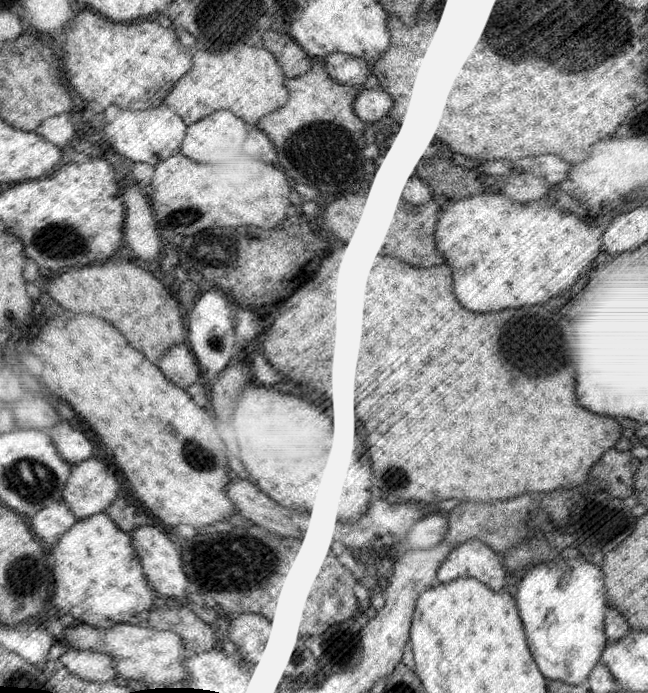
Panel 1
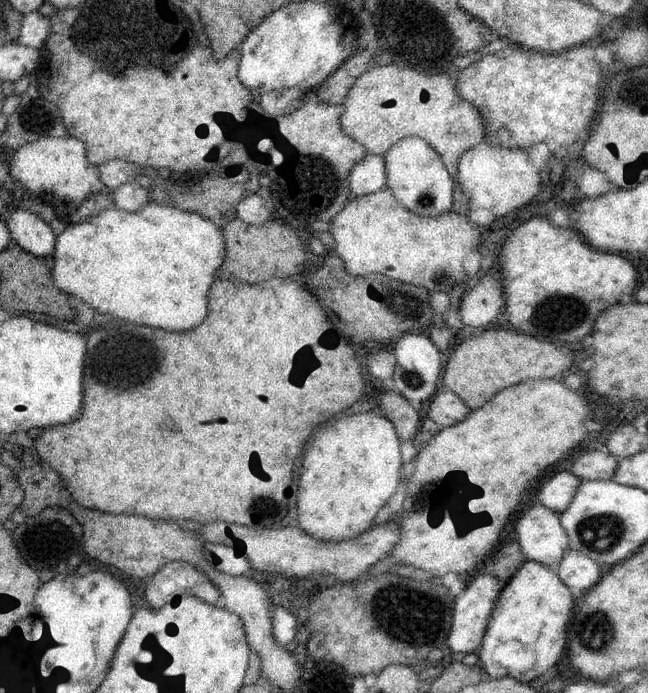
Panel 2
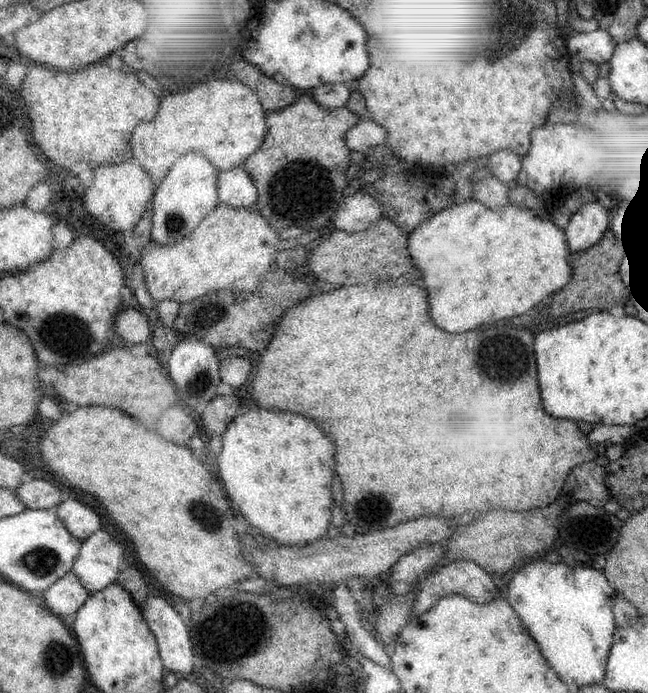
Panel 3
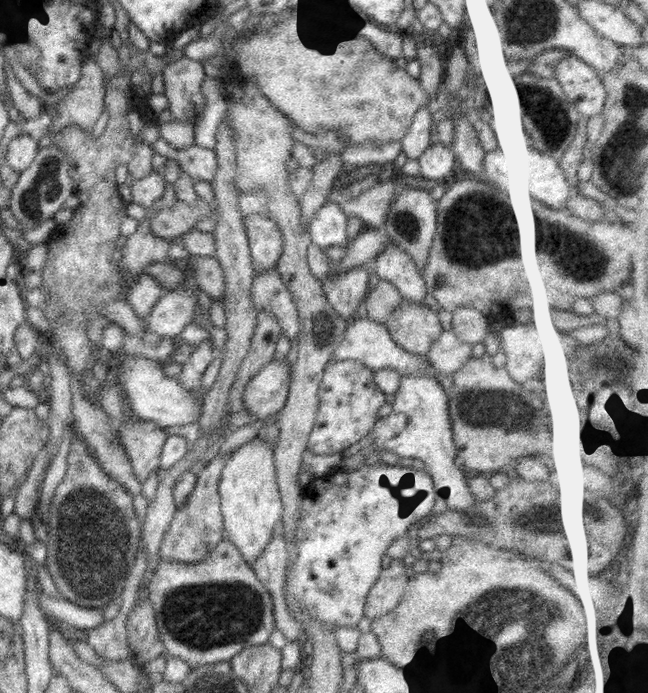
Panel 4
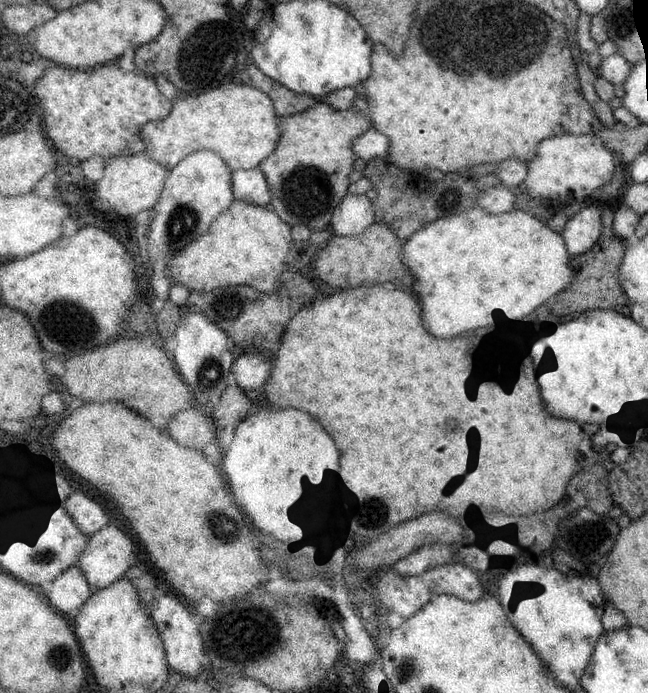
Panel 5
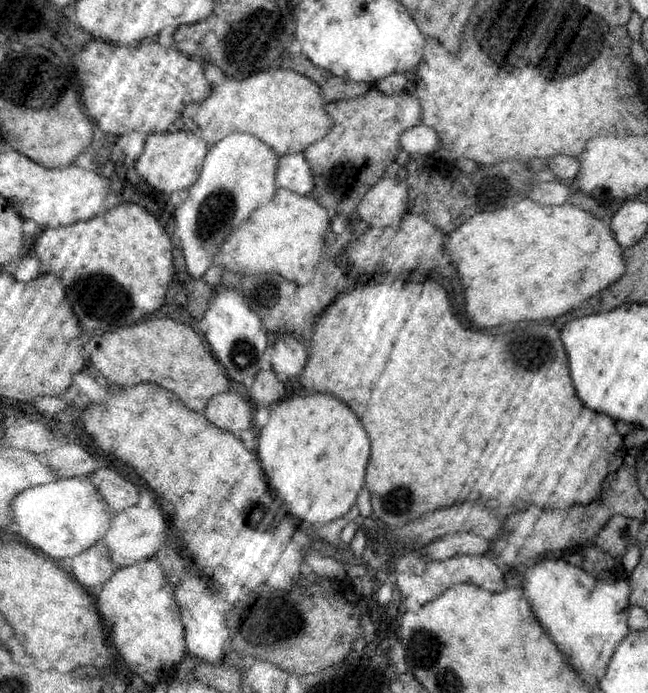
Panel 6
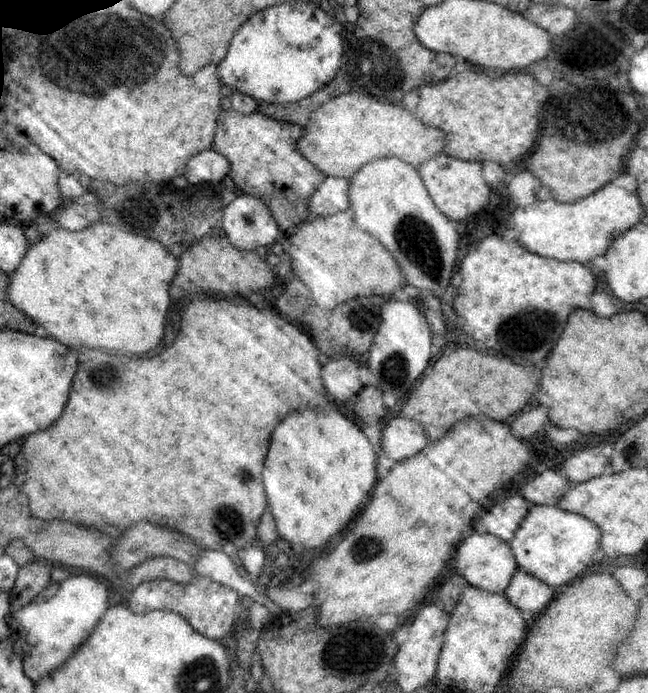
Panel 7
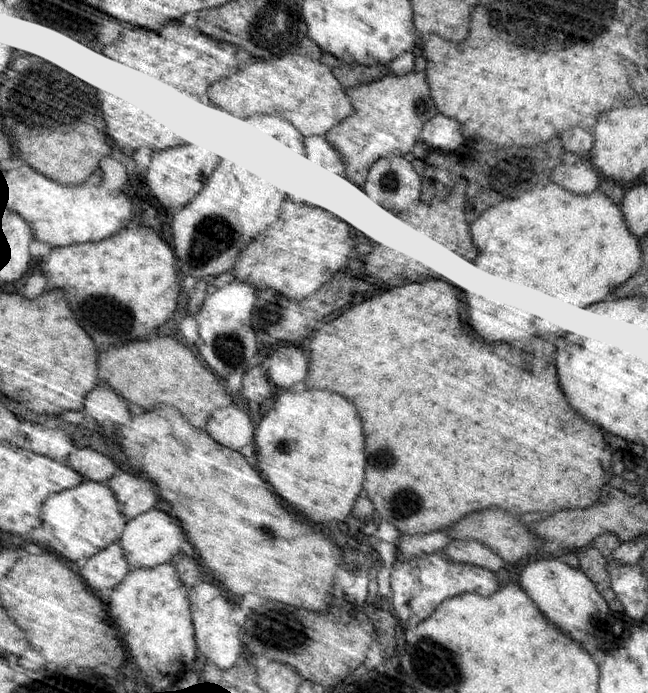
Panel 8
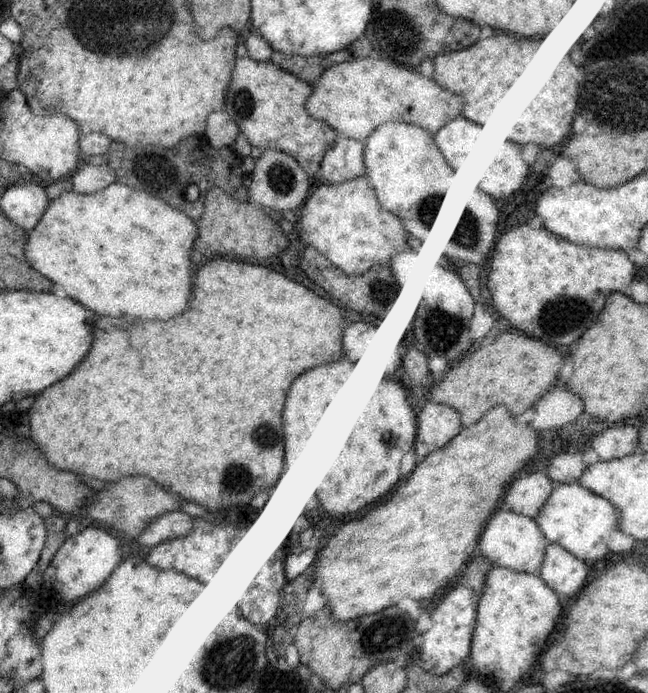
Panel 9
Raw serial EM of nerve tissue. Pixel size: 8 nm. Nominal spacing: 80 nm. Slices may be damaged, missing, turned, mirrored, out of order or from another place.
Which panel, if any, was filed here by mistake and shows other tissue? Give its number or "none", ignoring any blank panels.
4

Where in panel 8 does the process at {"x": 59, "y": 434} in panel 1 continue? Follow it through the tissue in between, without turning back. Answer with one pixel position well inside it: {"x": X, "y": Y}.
{"x": 133, "y": 497}

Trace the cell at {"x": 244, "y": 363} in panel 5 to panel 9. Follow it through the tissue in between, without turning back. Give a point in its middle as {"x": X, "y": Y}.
{"x": 361, "y": 341}

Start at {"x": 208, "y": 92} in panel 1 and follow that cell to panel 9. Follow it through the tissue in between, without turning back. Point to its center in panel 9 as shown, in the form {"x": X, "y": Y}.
{"x": 352, "y": 98}

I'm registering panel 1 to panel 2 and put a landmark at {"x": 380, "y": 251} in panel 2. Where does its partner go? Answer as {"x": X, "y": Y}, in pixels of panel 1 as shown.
{"x": 250, "y": 204}

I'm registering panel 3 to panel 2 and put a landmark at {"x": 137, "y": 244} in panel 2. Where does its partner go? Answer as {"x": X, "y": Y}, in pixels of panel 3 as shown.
{"x": 485, "y": 244}

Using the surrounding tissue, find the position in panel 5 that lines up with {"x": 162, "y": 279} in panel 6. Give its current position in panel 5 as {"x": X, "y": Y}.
{"x": 129, "y": 299}

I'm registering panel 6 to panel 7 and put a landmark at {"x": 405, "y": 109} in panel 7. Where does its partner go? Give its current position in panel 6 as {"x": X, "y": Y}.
{"x": 228, "y": 83}

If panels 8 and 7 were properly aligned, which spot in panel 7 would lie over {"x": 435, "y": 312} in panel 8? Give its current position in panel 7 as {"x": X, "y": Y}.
{"x": 193, "y": 325}

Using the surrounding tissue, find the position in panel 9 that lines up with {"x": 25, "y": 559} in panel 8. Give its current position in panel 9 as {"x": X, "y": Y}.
{"x": 647, "y": 568}

